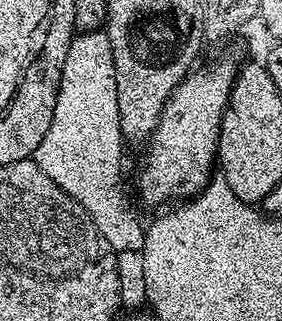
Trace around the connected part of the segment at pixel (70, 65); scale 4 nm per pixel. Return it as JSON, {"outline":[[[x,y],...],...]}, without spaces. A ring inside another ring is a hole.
{"outline":[[[103,29],[76,34],[69,45],[69,53],[65,53],[53,121],[49,121],[49,130],[45,137],[41,137],[41,145],[37,145],[33,158],[41,173],[45,173],[45,177],[49,177],[53,185],[69,193],[69,197],[73,197],[73,201],[77,201],[77,205],[81,205],[81,209],[89,213],[101,237],[109,241],[116,253],[139,253],[143,250],[145,227],[142,222],[139,224],[138,217],[131,212],[131,207],[123,196],[123,146],[125,140],[117,109],[117,77],[109,37]]]}

